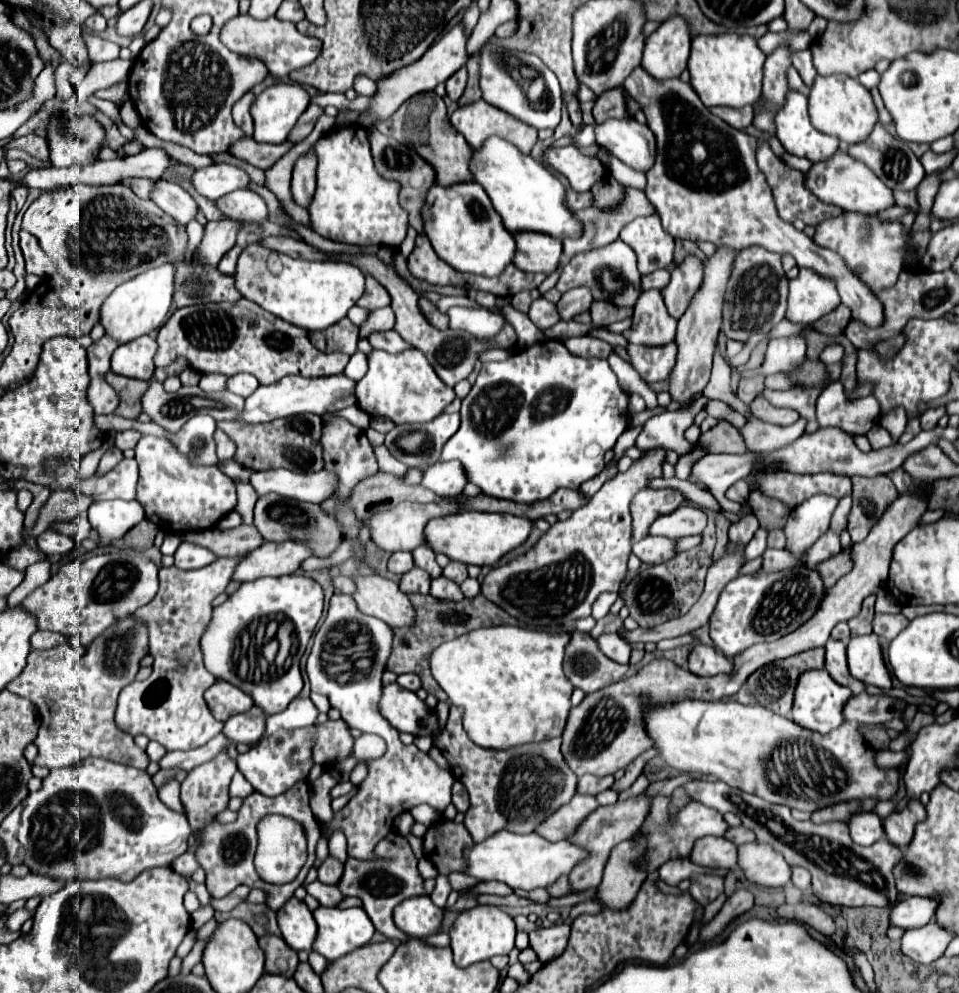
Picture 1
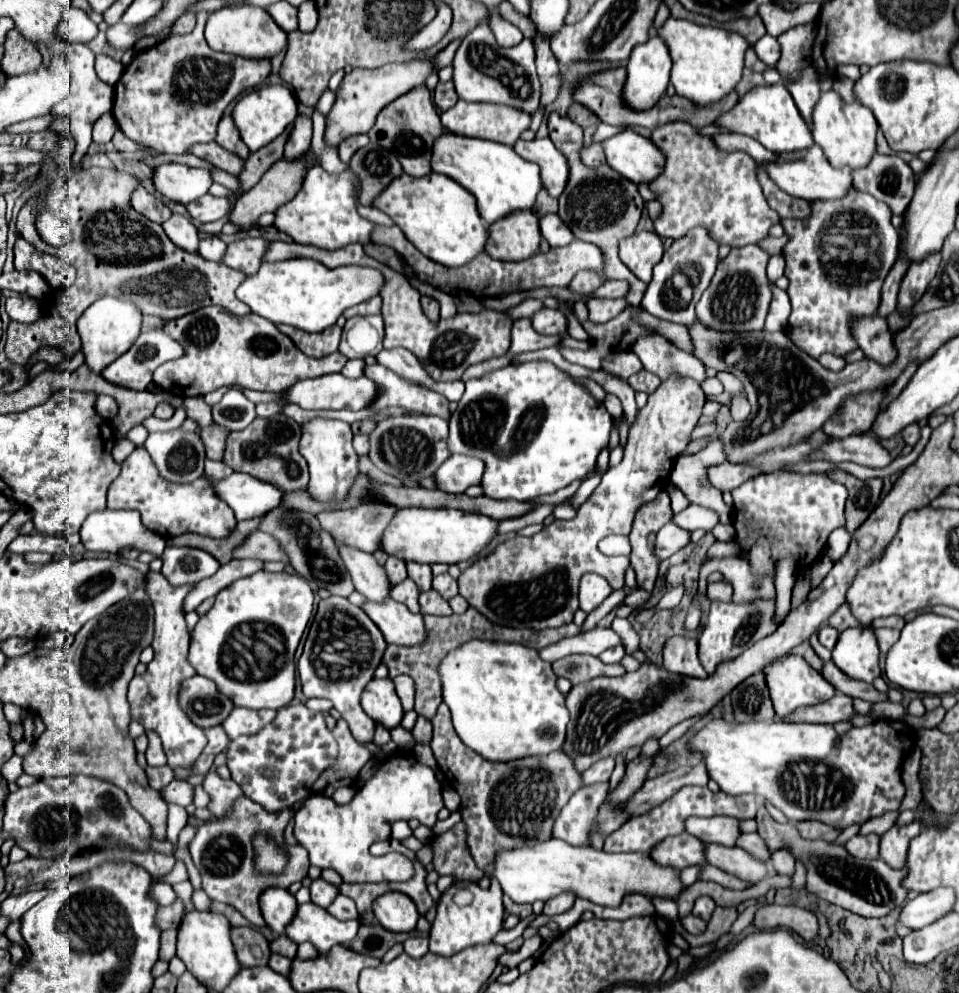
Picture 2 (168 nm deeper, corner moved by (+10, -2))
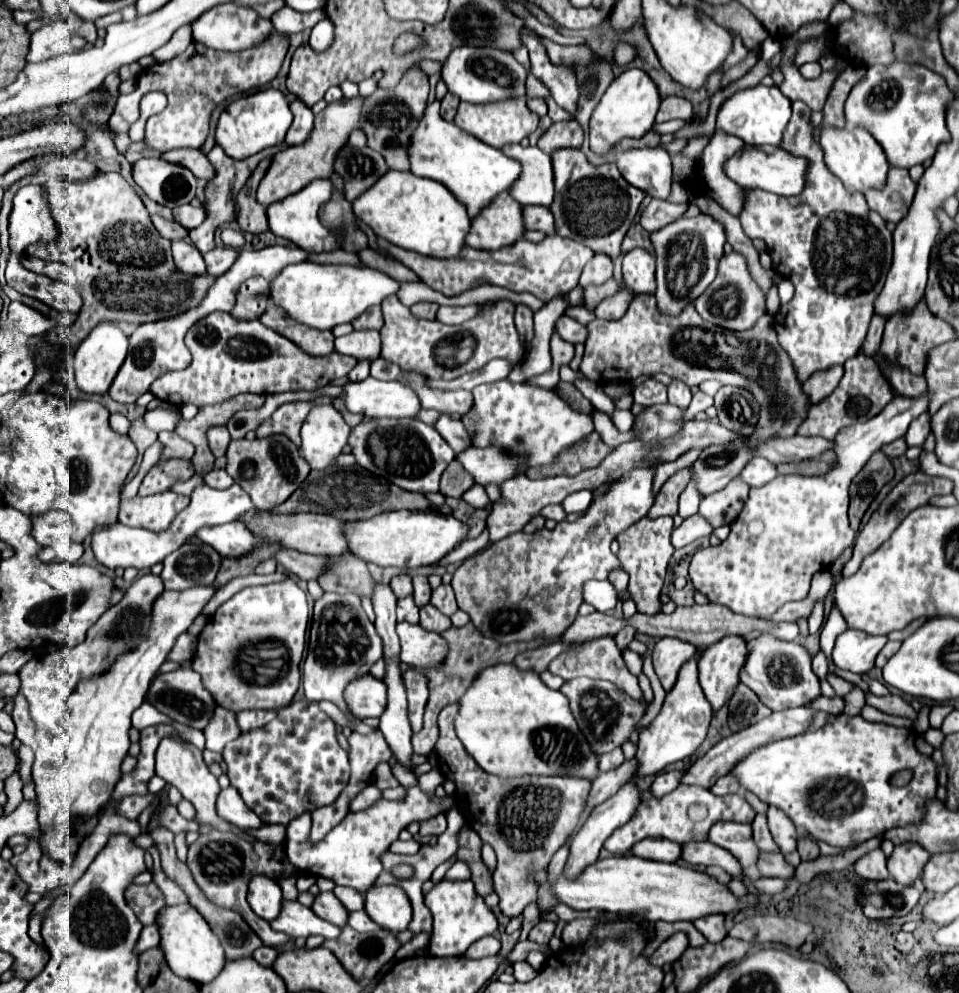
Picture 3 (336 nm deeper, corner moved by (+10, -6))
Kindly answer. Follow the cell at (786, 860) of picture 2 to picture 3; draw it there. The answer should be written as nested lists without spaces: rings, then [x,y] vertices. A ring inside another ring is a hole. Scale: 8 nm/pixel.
[[[768,807],[768,827],[782,853],[790,853],[796,849],[796,829],[784,811]]]

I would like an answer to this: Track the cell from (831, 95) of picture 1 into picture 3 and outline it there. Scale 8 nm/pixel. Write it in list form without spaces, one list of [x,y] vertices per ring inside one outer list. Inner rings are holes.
[[[822,127],[820,145],[824,149],[826,167],[842,181],[848,193],[866,193],[868,189],[884,189],[890,165],[888,159],[884,157],[884,151],[876,143],[876,139],[870,133],[866,133],[866,129]]]

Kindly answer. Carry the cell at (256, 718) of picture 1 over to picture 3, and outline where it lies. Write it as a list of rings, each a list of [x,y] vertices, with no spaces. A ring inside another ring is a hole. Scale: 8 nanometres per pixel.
[[[240,711],[236,717],[238,717],[240,729],[248,731],[248,729],[266,725],[270,719],[276,717],[276,711]]]

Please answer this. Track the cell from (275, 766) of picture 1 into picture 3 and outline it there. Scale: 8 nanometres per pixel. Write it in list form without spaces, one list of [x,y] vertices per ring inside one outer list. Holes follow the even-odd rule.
[[[292,701],[288,707],[278,709],[278,715],[268,725],[240,733],[238,739],[230,741],[222,749],[222,757],[228,767],[226,775],[230,777],[230,785],[238,789],[244,803],[264,823],[288,825],[302,813],[310,813],[318,807],[334,803],[342,793],[342,789],[348,785],[350,777],[348,753],[340,747],[336,739],[334,721],[318,707],[318,703],[310,701]]]

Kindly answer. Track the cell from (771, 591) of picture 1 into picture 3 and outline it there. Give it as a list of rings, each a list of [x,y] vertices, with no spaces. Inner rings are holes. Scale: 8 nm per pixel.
[[[724,637],[702,651],[698,663],[700,687],[714,711],[724,707],[736,691],[740,683],[738,673],[744,667],[746,655],[746,641],[740,637]]]

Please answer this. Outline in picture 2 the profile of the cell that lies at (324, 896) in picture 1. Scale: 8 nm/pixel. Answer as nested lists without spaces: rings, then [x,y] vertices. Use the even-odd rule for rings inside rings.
[[[336,895],[336,899],[330,903],[328,907],[328,913],[332,913],[334,917],[338,919],[348,919],[348,917],[354,917],[358,919],[358,913],[356,913],[356,905],[352,899],[348,899],[346,895]]]

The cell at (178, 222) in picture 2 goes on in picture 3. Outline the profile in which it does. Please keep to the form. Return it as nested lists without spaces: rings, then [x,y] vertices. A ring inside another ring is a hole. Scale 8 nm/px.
[[[172,241],[172,253],[174,253],[176,269],[180,273],[190,275],[190,277],[198,277],[206,273],[204,259],[194,245],[188,245],[186,241]]]

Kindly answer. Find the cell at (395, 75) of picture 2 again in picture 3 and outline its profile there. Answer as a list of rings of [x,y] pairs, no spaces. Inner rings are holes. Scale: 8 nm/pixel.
[[[358,95],[354,99],[348,99],[346,103],[342,103],[342,101],[330,103],[322,113],[316,115],[314,129],[310,131],[310,137],[302,145],[292,145],[284,151],[276,153],[272,157],[272,163],[270,163],[264,179],[260,181],[258,201],[262,205],[270,205],[270,203],[280,201],[288,195],[298,193],[300,189],[304,189],[306,185],[310,185],[316,179],[330,179],[330,175],[334,173],[332,161],[336,157],[336,151],[348,141],[350,131],[360,125],[360,105],[362,105],[362,101],[364,99]]]

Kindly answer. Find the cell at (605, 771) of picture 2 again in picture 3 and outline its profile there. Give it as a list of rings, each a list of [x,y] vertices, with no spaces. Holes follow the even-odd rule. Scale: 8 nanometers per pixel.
[[[616,747],[616,749],[600,755],[600,771],[612,771],[618,765],[622,765],[622,761],[624,761],[624,753],[620,747]]]

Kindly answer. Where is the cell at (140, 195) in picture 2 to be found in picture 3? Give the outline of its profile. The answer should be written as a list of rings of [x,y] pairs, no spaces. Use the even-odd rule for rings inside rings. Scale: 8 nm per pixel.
[[[154,215],[152,217],[152,223],[154,227],[158,229],[158,233],[164,237],[164,239],[186,239],[188,237],[188,229],[184,229],[182,225],[178,225],[176,221],[166,221],[162,219],[160,215]]]

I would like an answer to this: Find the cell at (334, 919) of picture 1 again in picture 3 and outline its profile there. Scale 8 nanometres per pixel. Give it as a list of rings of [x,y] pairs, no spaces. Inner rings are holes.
[[[282,901],[282,909],[276,919],[272,919],[270,927],[274,931],[284,931],[292,939],[324,935],[326,939],[336,939],[340,935],[340,927],[320,919],[310,907],[300,905],[298,901]]]

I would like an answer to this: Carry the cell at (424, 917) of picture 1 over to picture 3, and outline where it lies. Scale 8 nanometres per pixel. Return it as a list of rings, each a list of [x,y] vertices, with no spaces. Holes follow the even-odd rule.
[[[374,885],[364,895],[364,909],[372,921],[392,933],[400,933],[412,919],[412,907],[398,885]]]

